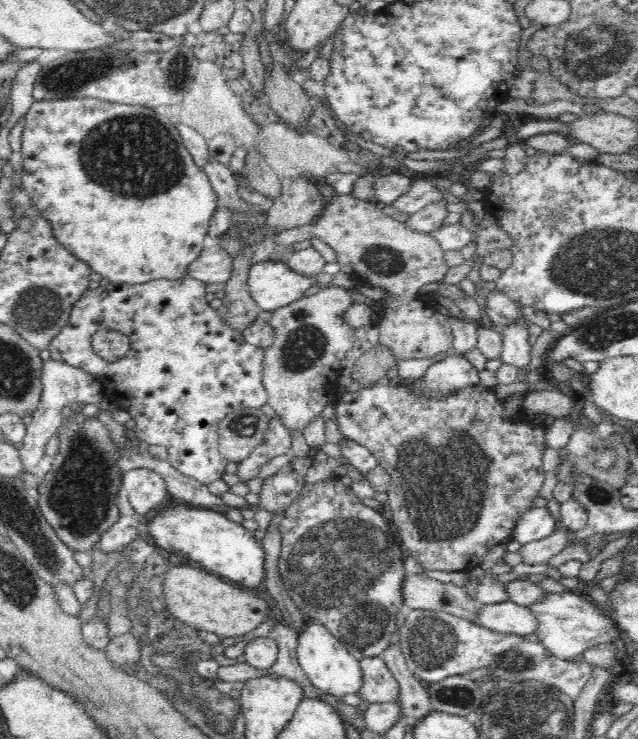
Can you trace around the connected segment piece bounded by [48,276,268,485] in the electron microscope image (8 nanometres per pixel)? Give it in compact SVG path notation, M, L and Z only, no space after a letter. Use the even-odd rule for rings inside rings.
M180 277L176 280L150 280L142 284L128 284L128 283L109 283L108 285L99 286L95 289L88 289L83 292L83 295L74 303L72 307L70 319L62 332L51 340L48 346L50 356L54 360L62 361L68 365L80 368L91 375L94 375L100 380L104 386L105 397L120 409L128 411L131 418L135 420L136 426L134 435L147 445L160 445L168 449L167 460L171 463L173 468L176 468L182 474L195 478L198 482L208 485L214 480L220 480L225 473L226 465L229 463L219 451L218 444L218 424L226 414L238 410L240 408L257 408L260 410L264 404L268 402L268 393L262 384L262 362L264 362L264 349L258 345L247 343L244 339L243 332L231 328L226 320L221 318L221 314L212 306L204 296L207 293L207 286L205 282L196 280L192 277ZM102 329L109 329L124 334L130 339L130 352L120 360L108 362L97 354L92 346L92 339L94 334L100 332Z

